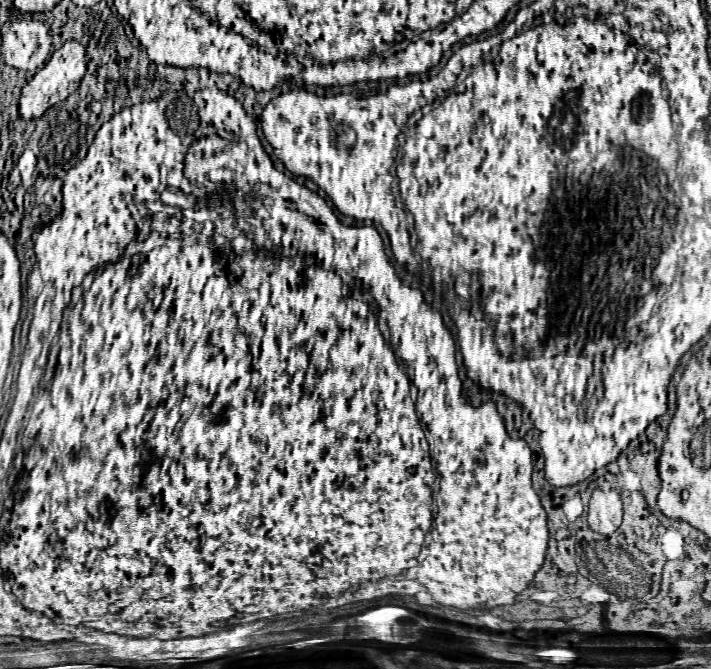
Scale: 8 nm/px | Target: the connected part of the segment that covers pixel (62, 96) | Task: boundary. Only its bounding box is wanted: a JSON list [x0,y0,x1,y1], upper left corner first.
[18,40,86,120]

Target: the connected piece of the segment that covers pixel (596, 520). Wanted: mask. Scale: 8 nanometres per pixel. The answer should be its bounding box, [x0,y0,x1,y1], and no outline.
[588,488,622,534]

